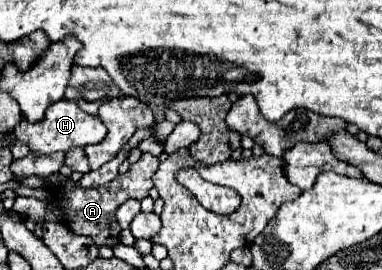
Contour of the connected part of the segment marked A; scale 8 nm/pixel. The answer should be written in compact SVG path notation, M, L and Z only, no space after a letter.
M143 153L141 159L137 163L133 163L129 167L127 173L121 173L117 175L113 181L105 183L103 187L89 187L89 189L81 189L81 187L75 187L73 181L67 181L63 187L57 187L55 191L51 189L51 193L55 197L61 197L63 195L63 205L65 205L65 225L77 233L77 235L89 235L93 237L95 245L101 247L101 245L117 245L119 243L119 223L115 219L115 211L119 205L123 205L127 199L143 199L149 195L149 191L153 189L153 175L159 167L159 159L153 157L151 153Z

